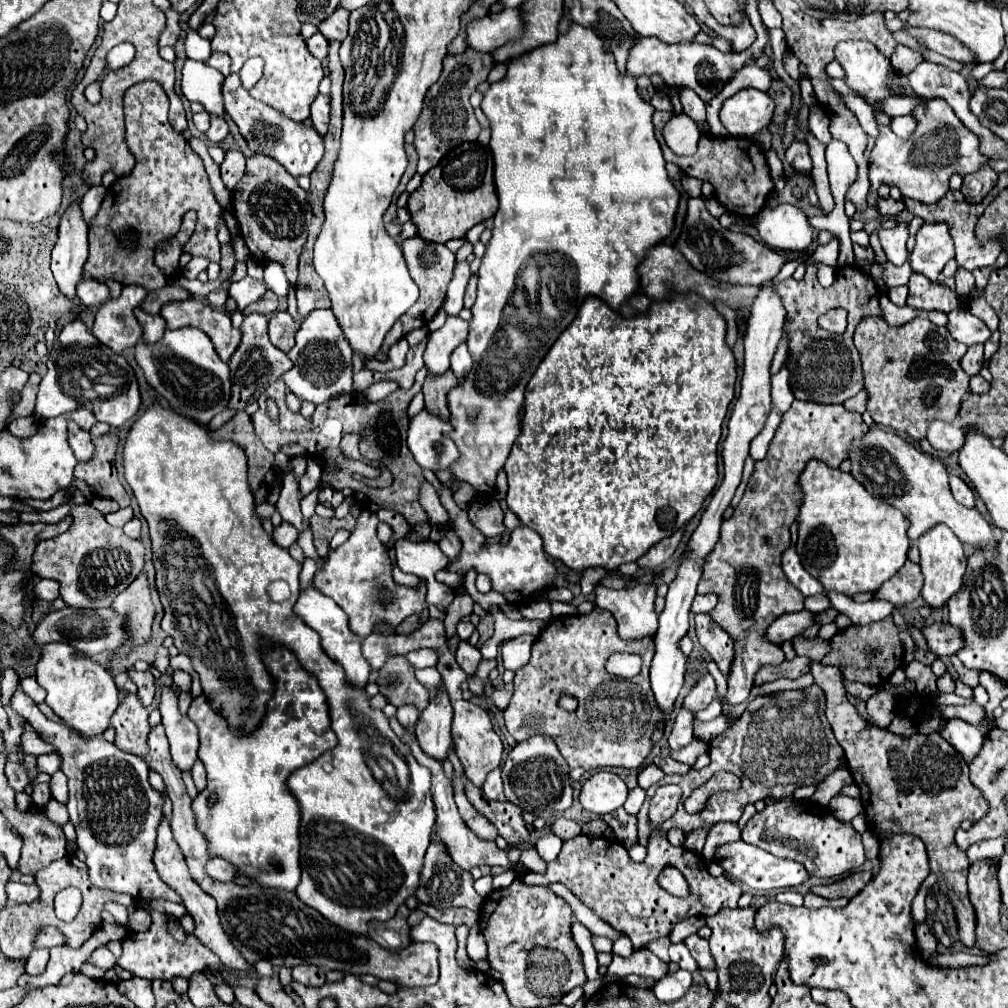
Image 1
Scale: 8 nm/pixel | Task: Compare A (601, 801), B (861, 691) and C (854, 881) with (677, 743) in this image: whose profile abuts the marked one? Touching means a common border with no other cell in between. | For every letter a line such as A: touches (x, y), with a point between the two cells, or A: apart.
A: apart
B: apart
C: apart

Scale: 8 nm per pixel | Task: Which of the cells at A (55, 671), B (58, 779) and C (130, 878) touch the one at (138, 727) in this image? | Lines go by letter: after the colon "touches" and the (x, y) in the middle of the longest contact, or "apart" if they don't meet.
A: touches (116, 708)
B: apart
C: touches (128, 752)

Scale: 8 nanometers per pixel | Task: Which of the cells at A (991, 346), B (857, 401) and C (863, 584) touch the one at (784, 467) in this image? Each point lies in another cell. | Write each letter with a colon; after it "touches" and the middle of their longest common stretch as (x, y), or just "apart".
A: apart
B: touches (850, 410)
C: touches (801, 473)

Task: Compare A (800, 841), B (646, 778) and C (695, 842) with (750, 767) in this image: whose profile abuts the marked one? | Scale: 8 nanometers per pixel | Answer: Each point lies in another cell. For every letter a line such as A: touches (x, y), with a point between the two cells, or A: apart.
A: touches (779, 799)
B: touches (655, 783)
C: touches (697, 830)

